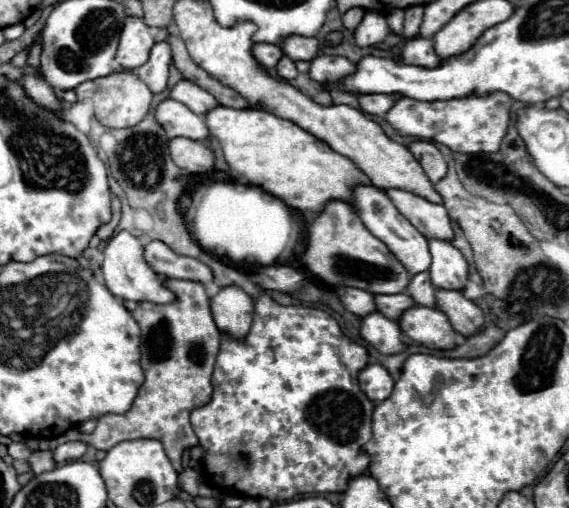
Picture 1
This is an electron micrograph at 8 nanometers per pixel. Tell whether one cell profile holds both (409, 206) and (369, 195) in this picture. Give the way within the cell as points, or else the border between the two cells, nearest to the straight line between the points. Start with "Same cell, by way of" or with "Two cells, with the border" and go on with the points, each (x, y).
Two cells, with the border (386, 191), (392, 204), (396, 206), (397, 211), (404, 215), (409, 220), (409, 223), (429, 241)

